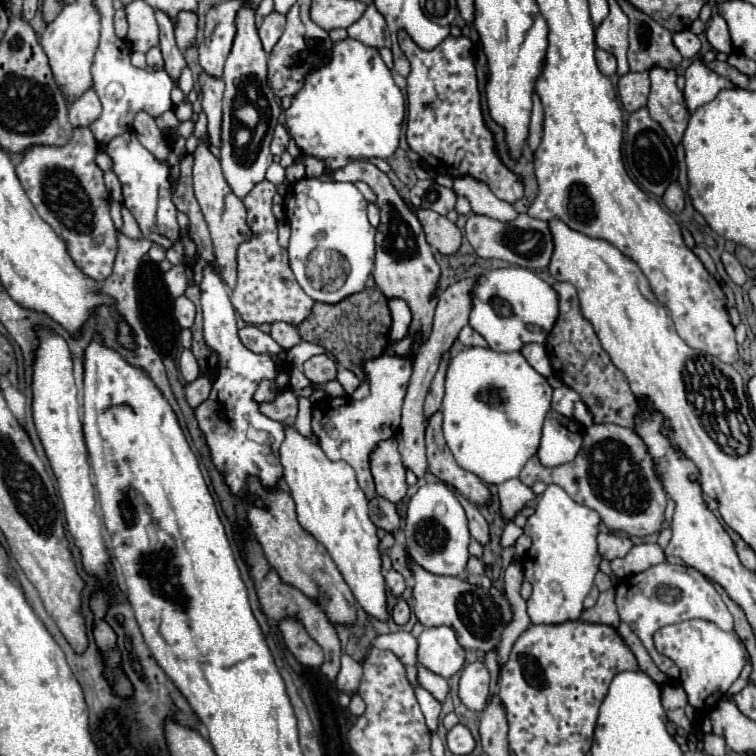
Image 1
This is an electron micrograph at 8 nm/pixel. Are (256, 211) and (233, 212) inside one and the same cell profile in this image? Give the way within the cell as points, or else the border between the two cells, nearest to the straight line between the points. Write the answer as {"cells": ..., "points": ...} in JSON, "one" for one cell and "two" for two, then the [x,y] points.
{"cells":"two","points":[[231,290],[236,286],[238,278],[238,247],[252,236],[251,229],[246,221],[246,208],[242,199]]}

